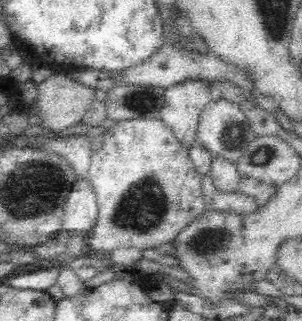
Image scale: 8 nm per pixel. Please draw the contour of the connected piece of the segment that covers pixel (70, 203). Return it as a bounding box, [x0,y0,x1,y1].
[62,177,98,234]

